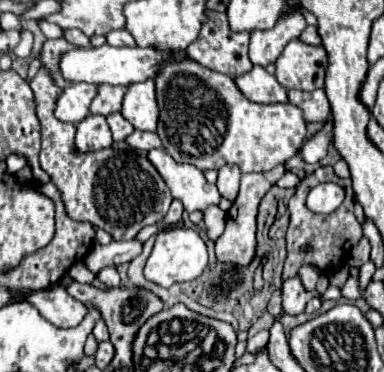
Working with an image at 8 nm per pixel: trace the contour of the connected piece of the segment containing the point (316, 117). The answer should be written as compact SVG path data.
M291 89L287 95L289 95L289 101L293 105L303 109L305 121L317 123L317 121L329 119L331 107L329 107L329 101L327 101L327 95L325 95L323 89L315 89L315 91L295 91L295 89Z

